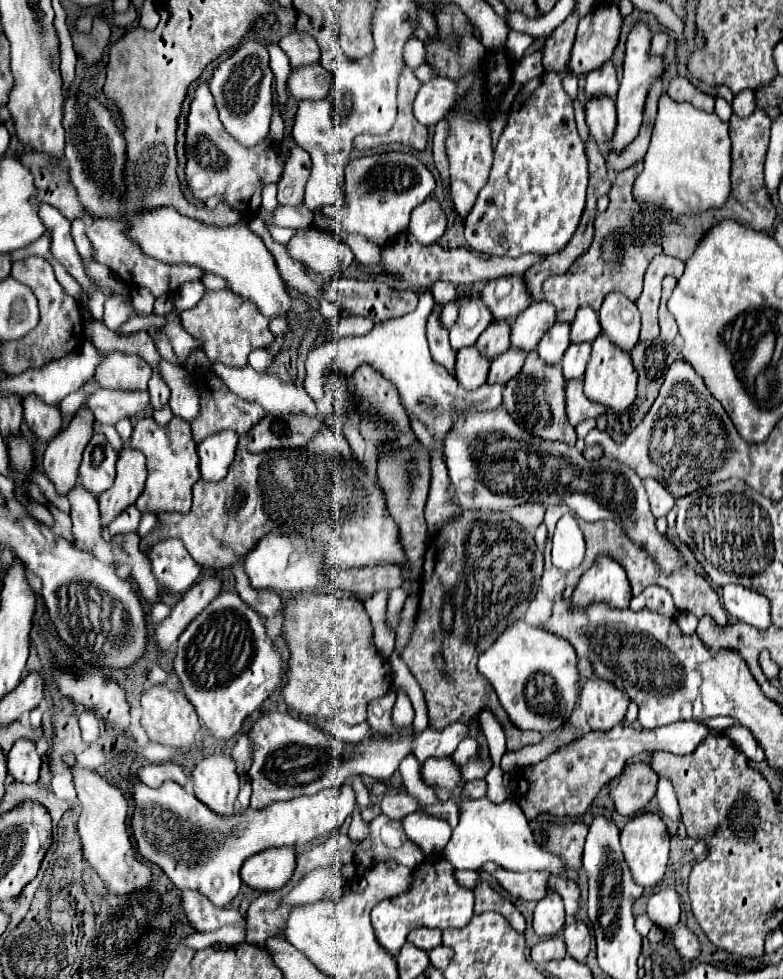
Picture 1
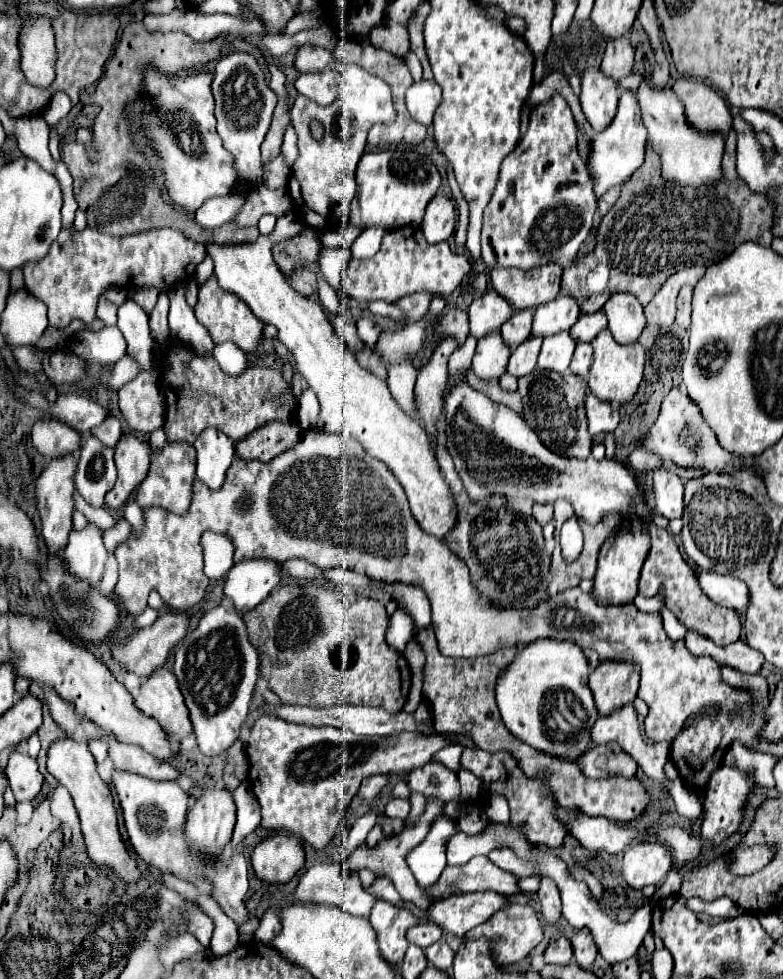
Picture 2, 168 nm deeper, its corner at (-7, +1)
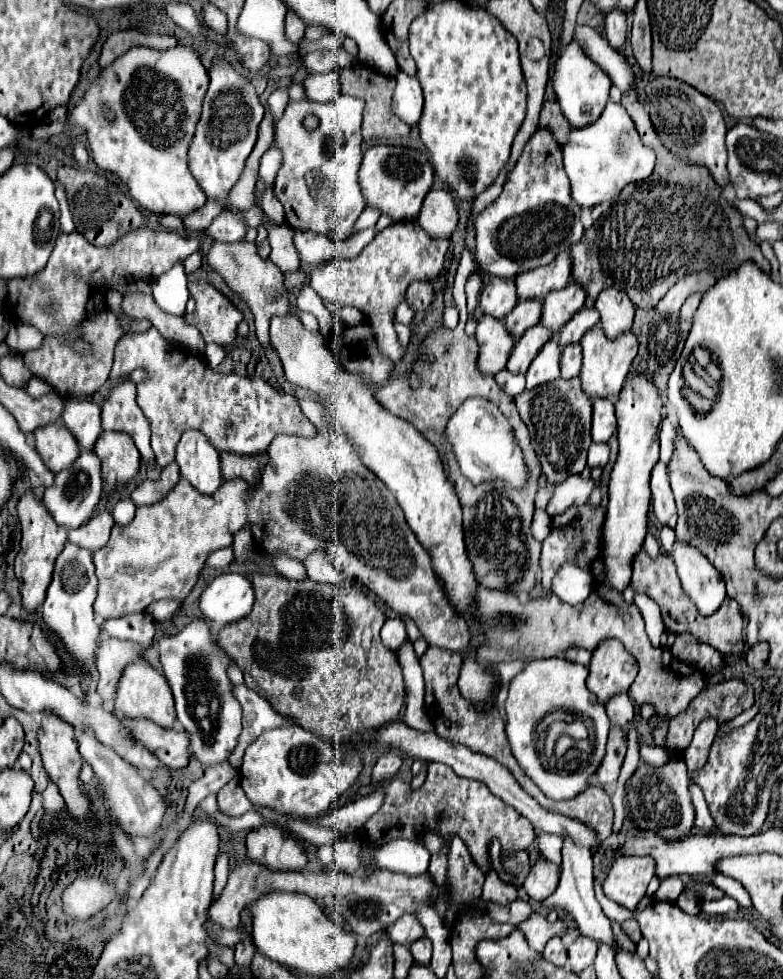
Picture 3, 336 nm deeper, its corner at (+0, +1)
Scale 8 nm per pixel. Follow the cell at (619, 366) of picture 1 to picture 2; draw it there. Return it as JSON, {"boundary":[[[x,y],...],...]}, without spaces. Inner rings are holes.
{"boundary":[[[609,329],[601,331],[593,341],[593,363],[591,363],[591,371],[589,371],[589,389],[595,397],[599,397],[601,401],[609,401],[609,403],[629,403],[635,393],[637,387],[643,379],[643,365],[645,365],[645,349],[639,343],[631,343],[631,345],[619,345],[613,335],[609,333]]]}

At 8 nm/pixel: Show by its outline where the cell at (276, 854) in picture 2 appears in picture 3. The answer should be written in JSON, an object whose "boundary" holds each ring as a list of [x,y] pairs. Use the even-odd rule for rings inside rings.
{"boundary":[[[272,823],[252,829],[246,837],[246,847],[248,859],[274,871],[294,871],[308,865],[304,845]]]}

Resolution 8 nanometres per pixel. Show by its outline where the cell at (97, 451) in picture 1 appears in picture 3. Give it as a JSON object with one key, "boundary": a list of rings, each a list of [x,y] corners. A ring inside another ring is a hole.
{"boundary":[[[82,453],[72,469],[66,469],[66,471],[60,471],[54,475],[54,485],[46,487],[42,503],[60,527],[74,529],[92,517],[92,513],[100,501],[100,495],[102,495],[100,461],[94,453]]]}

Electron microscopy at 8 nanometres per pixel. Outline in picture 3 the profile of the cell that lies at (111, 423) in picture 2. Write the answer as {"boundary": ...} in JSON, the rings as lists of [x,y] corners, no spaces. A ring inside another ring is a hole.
{"boundary":[[[66,399],[66,405],[62,409],[62,423],[68,425],[80,447],[84,447],[86,451],[94,449],[94,443],[102,433],[100,407],[94,401]]]}

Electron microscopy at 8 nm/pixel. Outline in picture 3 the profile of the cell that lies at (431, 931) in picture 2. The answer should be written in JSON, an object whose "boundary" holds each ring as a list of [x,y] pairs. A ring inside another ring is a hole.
{"boundary":[[[414,913],[402,915],[394,925],[390,925],[390,929],[386,929],[386,933],[392,943],[400,943],[406,947],[410,947],[420,937],[424,937],[424,929],[422,929],[418,917],[414,917]]]}

